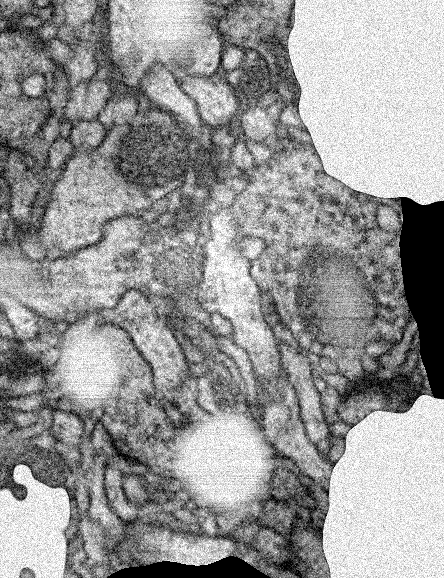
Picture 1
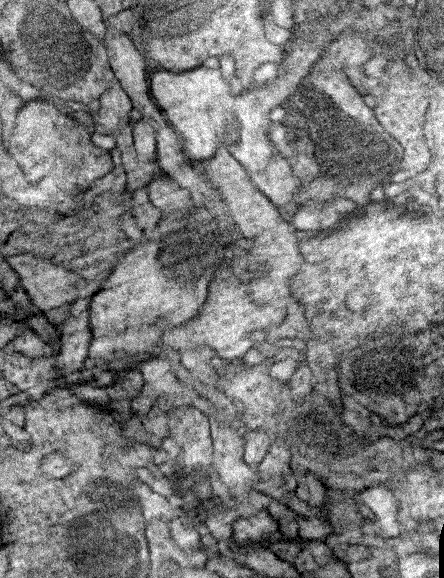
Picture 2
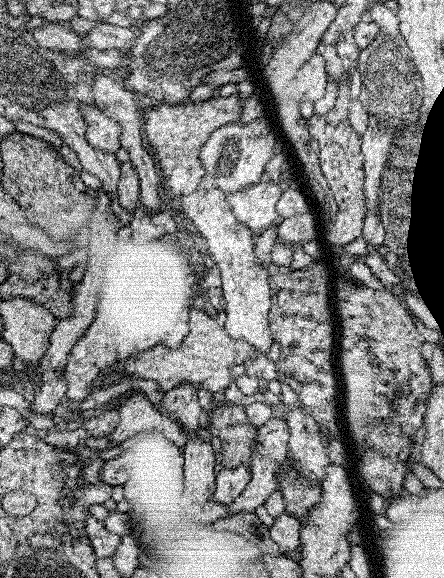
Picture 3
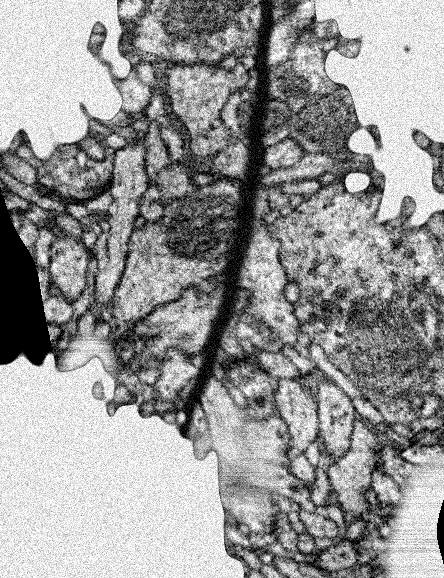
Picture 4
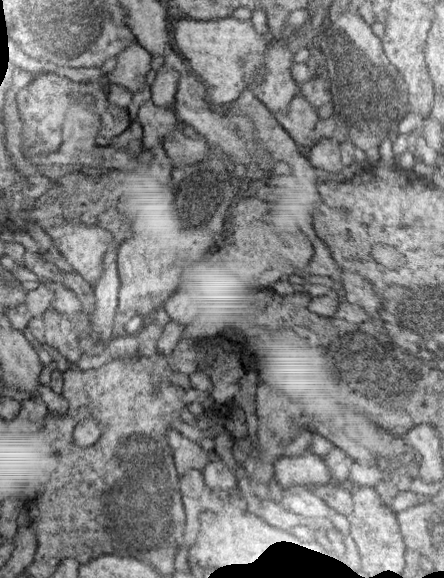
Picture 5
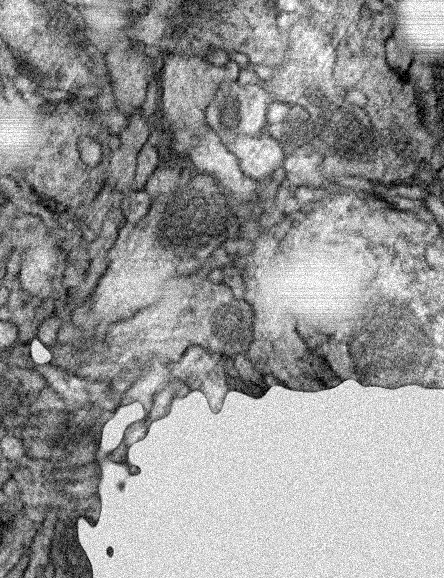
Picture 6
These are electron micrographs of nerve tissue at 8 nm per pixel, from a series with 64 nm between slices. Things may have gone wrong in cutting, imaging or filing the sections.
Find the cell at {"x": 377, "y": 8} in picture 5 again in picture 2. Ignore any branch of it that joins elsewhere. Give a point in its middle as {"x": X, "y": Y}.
{"x": 374, "y": 69}

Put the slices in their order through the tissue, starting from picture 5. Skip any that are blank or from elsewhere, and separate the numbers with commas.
5, 2, 3, 4, 6, 1

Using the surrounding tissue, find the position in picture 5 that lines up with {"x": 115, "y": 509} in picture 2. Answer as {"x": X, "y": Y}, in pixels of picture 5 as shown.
{"x": 145, "y": 468}

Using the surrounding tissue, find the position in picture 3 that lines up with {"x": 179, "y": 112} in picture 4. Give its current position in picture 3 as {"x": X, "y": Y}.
{"x": 152, "y": 149}

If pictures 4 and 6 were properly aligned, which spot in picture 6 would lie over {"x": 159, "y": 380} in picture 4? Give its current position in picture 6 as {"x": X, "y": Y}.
{"x": 136, "y": 385}

